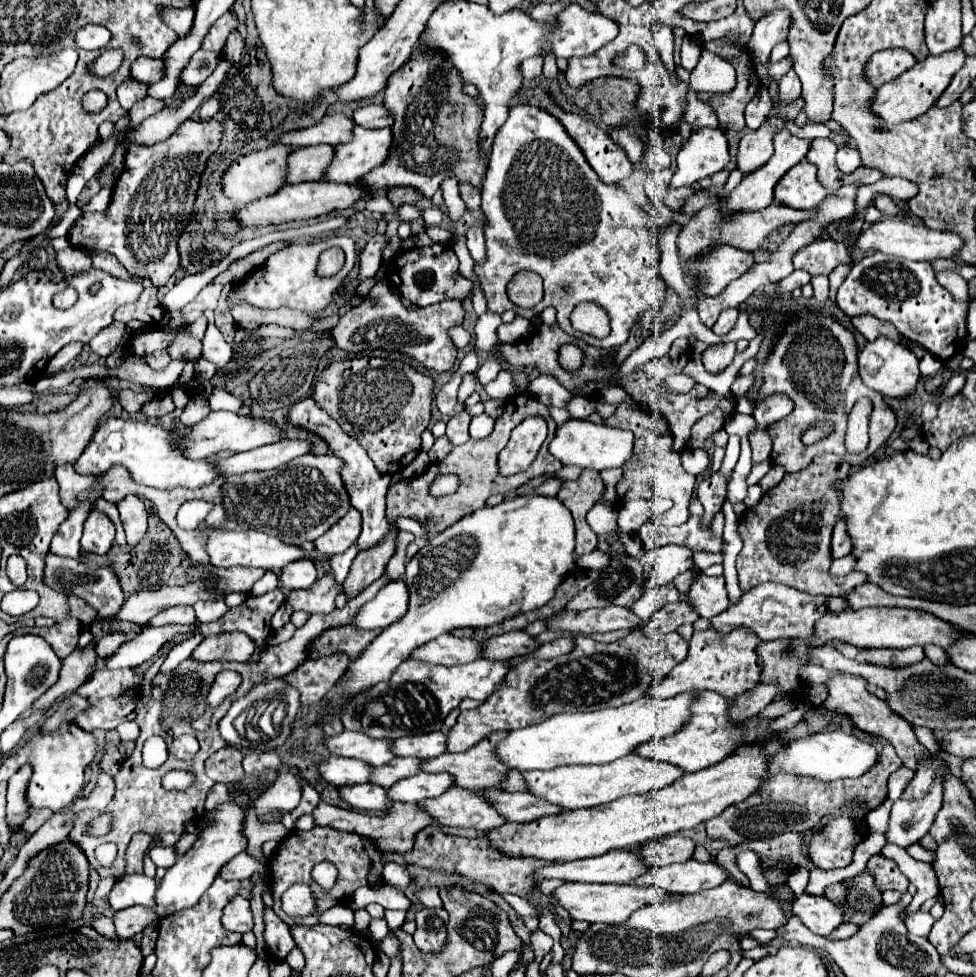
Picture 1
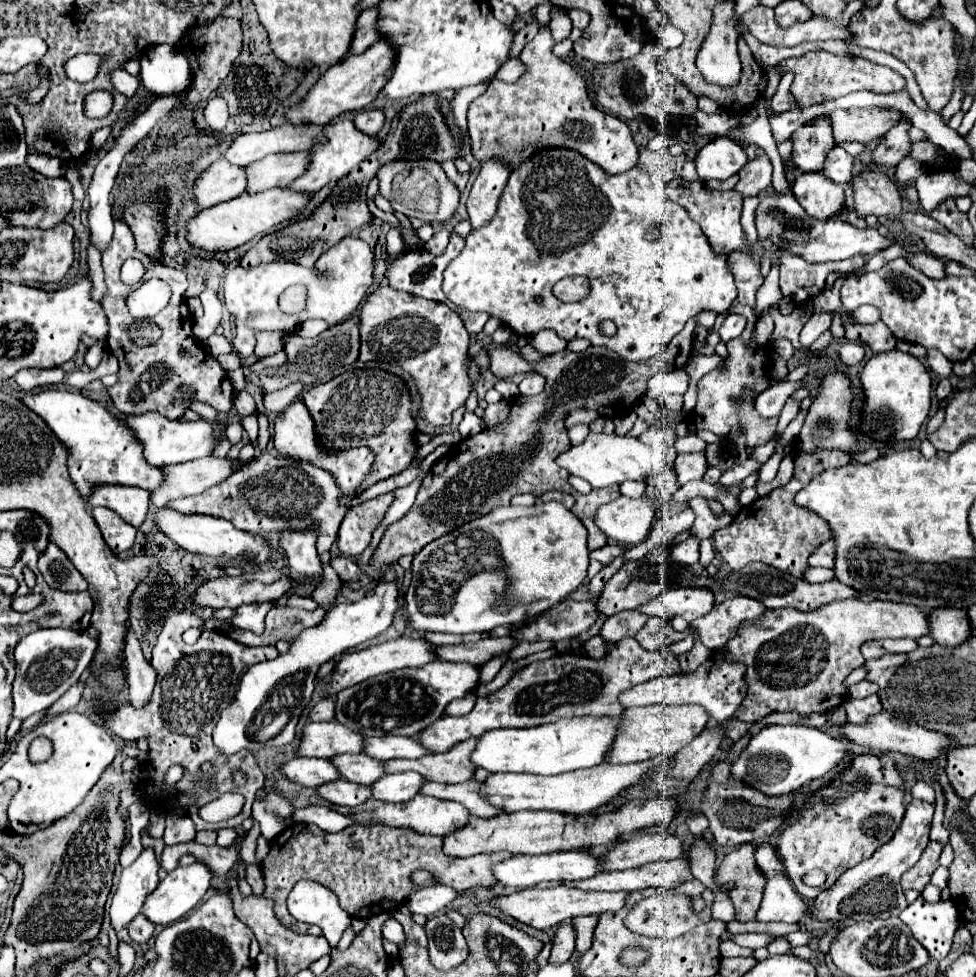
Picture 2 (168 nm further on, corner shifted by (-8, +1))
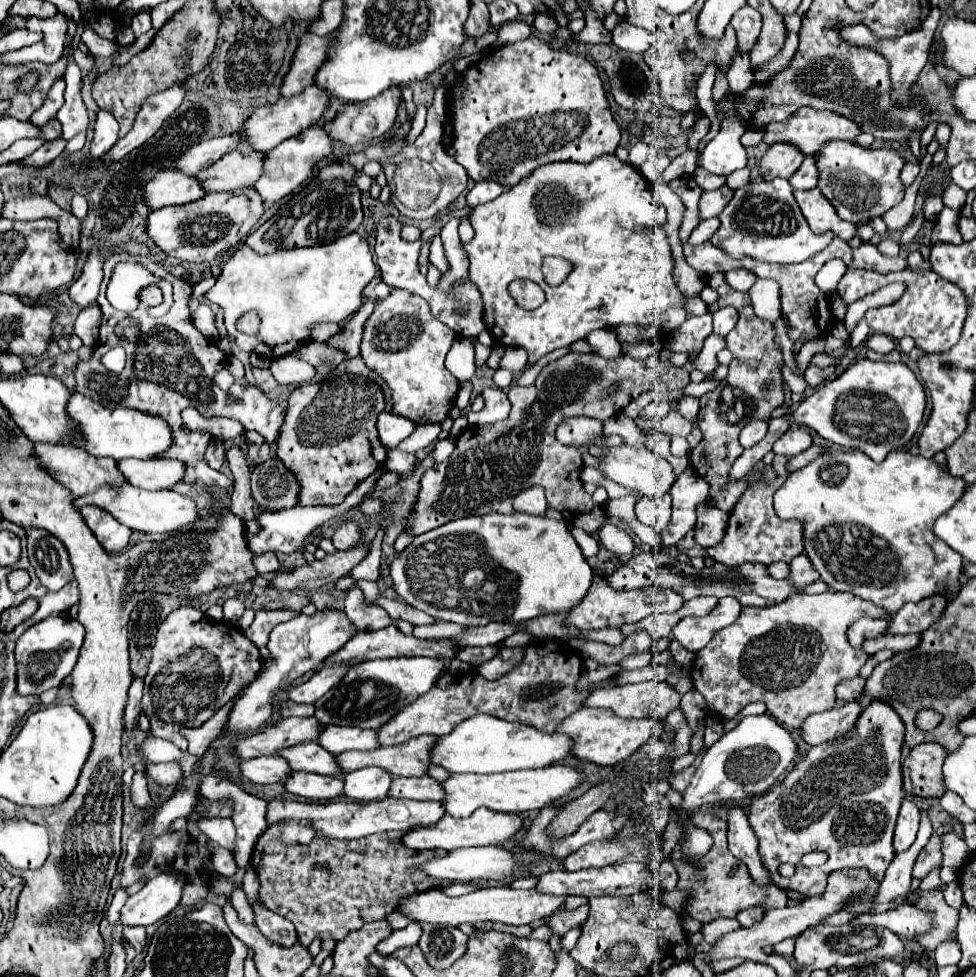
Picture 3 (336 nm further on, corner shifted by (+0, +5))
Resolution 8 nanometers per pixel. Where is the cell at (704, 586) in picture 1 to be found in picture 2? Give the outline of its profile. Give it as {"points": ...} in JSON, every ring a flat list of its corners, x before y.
{"points":[[687,588,687,590,667,590,649,604,637,608,645,616,659,616,661,620,669,622,675,616,683,616,687,622,705,616,715,604,713,592,701,588]]}

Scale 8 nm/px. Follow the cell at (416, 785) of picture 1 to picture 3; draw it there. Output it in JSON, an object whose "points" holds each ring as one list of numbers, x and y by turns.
{"points":[[361,768,345,774,345,796,361,802,371,802,371,800,383,800,389,794,393,774,389,774,383,768]]}

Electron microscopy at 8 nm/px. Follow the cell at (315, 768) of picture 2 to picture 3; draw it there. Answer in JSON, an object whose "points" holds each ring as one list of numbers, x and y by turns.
{"points":[[259,756,243,760,241,772,255,784,273,784,273,782,285,782,293,770,289,762,281,756]]}

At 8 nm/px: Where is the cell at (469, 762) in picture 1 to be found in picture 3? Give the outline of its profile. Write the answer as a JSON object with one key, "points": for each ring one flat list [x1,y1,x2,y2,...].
{"points":[[419,736,401,746,381,746,369,752,343,752,337,756,345,772,379,766,393,776,425,776,431,766,431,750,437,736]]}

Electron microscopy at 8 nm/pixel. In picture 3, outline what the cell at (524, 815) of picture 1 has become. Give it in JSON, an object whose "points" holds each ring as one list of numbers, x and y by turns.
{"points":[[431,776,423,778,395,778,389,790,393,798,413,798,413,800,445,800,445,790,441,782]]}

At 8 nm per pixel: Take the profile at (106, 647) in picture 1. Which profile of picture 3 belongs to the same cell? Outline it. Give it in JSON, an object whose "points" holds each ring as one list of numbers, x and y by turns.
{"points":[[47,618,27,628,15,646,15,660,17,660,15,692,19,696,39,696,45,690,57,688,71,674,83,638,85,638,85,630,73,618]]}

